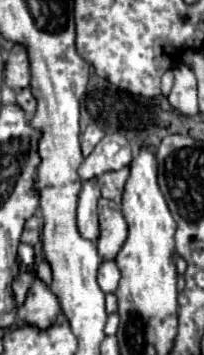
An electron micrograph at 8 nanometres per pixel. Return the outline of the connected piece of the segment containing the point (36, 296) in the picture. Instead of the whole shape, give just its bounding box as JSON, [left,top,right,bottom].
[19,277,61,329]

